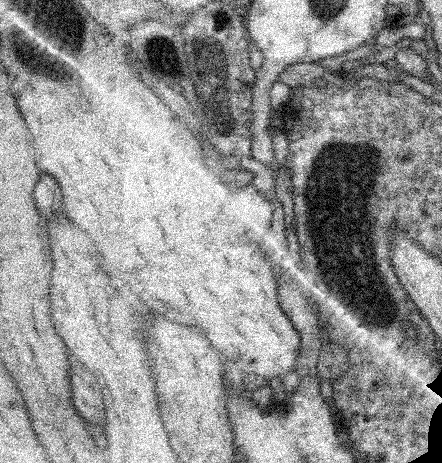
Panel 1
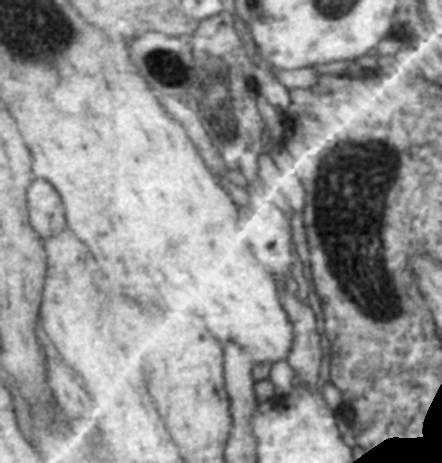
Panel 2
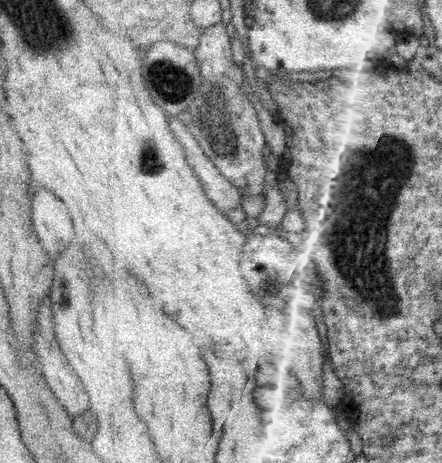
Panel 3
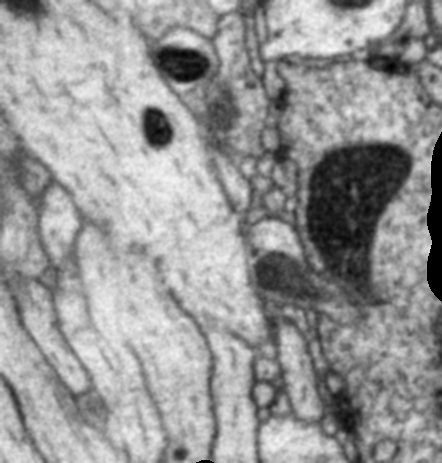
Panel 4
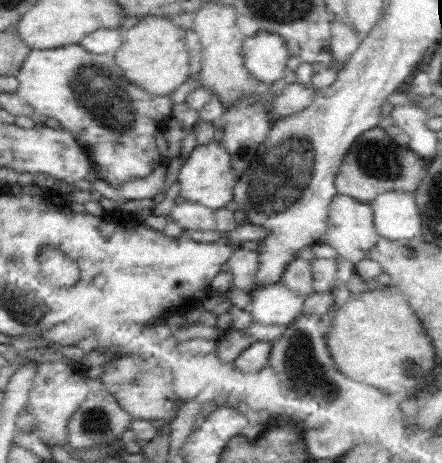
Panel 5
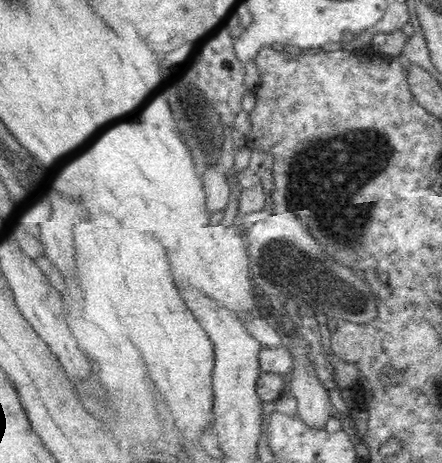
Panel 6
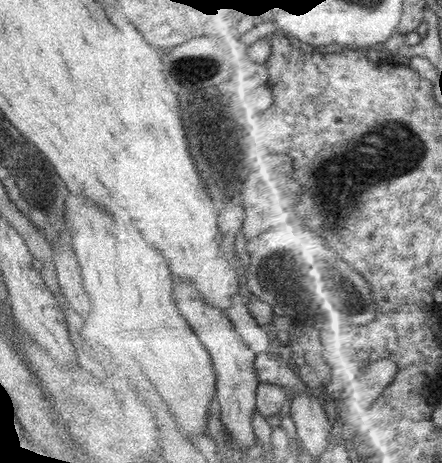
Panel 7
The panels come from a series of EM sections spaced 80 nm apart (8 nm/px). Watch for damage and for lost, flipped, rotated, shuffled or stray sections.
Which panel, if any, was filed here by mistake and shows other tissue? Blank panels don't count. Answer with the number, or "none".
5

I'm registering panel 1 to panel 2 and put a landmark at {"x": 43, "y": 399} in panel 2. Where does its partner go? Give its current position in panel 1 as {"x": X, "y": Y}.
{"x": 54, "y": 395}

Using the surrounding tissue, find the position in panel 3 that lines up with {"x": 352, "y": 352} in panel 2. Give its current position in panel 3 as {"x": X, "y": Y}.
{"x": 354, "y": 349}

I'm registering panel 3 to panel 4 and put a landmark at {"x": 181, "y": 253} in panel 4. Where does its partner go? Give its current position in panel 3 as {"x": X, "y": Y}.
{"x": 173, "y": 268}

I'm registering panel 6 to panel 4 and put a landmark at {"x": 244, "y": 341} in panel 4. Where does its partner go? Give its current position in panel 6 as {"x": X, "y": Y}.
{"x": 247, "y": 334}

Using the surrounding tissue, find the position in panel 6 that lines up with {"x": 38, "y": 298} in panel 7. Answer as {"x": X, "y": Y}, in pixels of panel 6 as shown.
{"x": 35, "y": 285}

